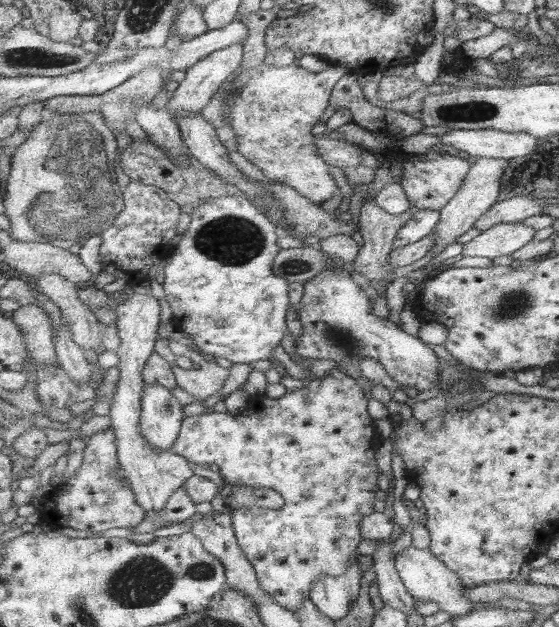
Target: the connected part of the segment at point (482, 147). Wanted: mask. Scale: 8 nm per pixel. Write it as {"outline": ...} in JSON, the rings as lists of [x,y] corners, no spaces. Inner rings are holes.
{"outline":[[[495,128],[457,129],[439,136],[439,142],[451,145],[462,156],[507,159],[527,156],[539,148],[539,139],[527,131],[509,133]]]}

